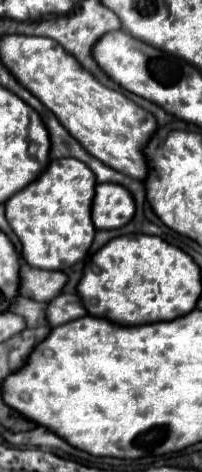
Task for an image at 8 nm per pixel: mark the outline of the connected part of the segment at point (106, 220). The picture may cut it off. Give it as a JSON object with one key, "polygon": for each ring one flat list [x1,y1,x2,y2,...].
{"polygon":[[97,184,91,206,91,218,97,230,125,226,135,214,133,196,119,184]]}

